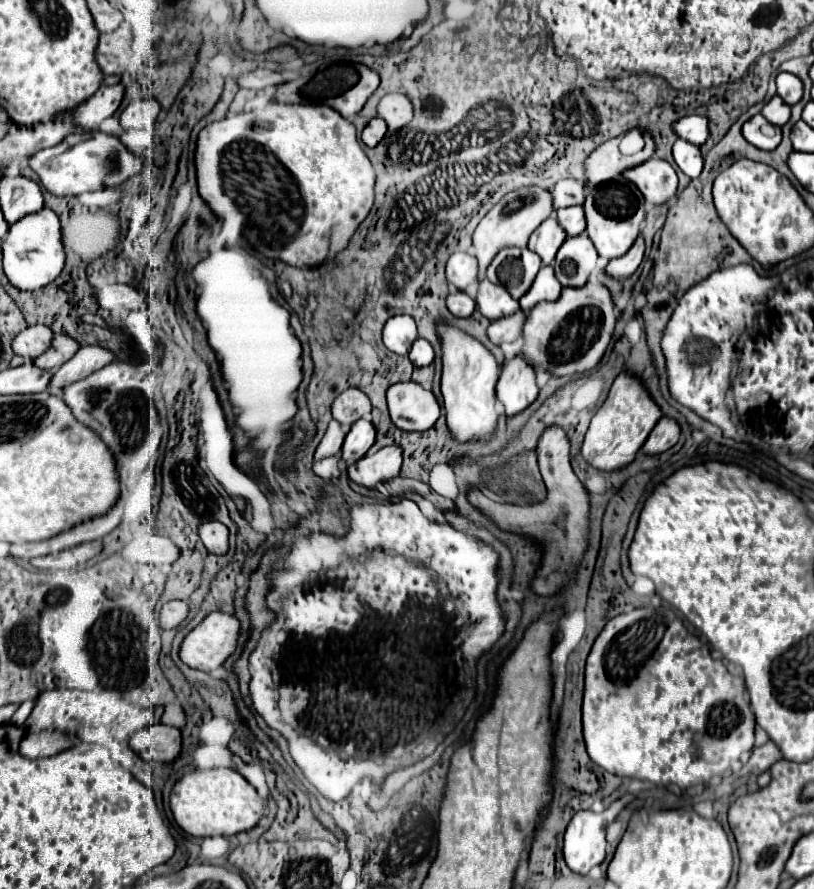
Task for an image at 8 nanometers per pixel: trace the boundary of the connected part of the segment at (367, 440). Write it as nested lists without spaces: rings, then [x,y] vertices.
[[[359,419],[345,437],[345,443],[341,449],[341,459],[347,463],[359,461],[373,443],[375,443],[375,427],[367,419]]]

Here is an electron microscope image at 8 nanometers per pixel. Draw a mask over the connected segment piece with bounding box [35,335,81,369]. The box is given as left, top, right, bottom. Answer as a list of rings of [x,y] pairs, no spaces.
[[[55,335],[51,347],[43,355],[39,355],[35,359],[35,365],[41,367],[41,369],[57,369],[63,363],[67,363],[77,353],[79,347],[81,345],[73,337],[69,337],[69,335]]]

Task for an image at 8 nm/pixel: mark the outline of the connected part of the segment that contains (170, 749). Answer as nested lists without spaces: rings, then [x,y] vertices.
[[[151,725],[135,733],[129,745],[145,761],[171,763],[181,753],[181,731],[167,725]]]

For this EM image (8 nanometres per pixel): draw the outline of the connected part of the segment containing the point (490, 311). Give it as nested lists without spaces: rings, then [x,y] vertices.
[[[487,279],[479,283],[479,293],[477,293],[475,301],[477,301],[479,311],[491,321],[511,315],[519,309],[519,303],[507,293],[507,289],[503,285],[493,285]]]

